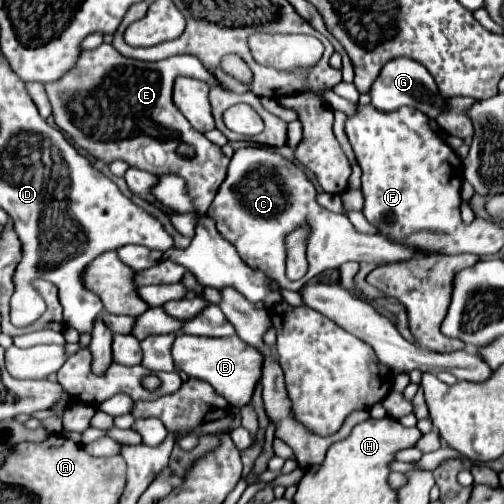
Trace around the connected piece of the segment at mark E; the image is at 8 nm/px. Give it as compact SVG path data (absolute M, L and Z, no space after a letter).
M100 44L94 50L86 50L80 54L78 62L56 82L48 82L46 94L52 104L54 124L74 142L76 148L86 152L88 156L102 160L104 164L112 164L114 160L122 160L134 168L146 170L150 174L178 174L186 180L186 190L192 198L192 204L200 216L204 216L218 192L222 180L228 174L230 158L222 154L222 150L208 142L202 132L196 132L190 122L178 112L172 102L172 86L178 76L194 76L194 78L210 78L204 70L202 62L190 54L170 56L158 62L142 62L134 58L122 56L114 50L112 44Z

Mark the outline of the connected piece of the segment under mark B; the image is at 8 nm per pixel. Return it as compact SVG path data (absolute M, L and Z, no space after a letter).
M180 334L174 340L174 368L188 378L200 378L202 382L208 382L216 394L226 398L230 406L242 408L250 402L254 386L262 376L262 356L254 348L242 344L238 336L194 338Z

